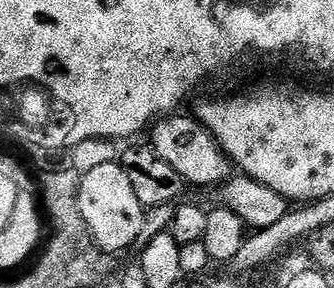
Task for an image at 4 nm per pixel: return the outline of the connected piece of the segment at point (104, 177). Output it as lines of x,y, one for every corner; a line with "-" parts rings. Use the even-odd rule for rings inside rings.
118,161
93,168
93,172
80,177
79,203
81,216
85,216
89,232
106,254
118,255
118,250
127,250
139,242
141,228
147,219
147,210
133,188
133,180
129,180
129,172

